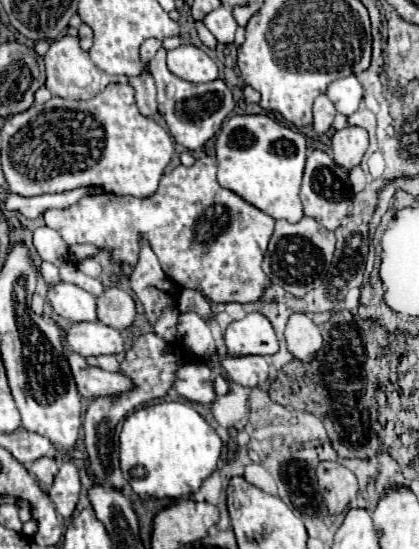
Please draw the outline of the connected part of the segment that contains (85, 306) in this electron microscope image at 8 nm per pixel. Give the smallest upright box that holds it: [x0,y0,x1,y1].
[47,282,95,322]

